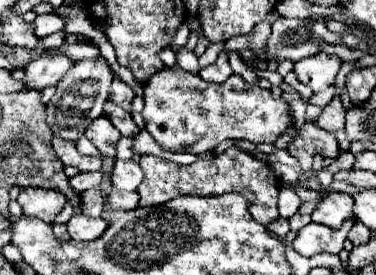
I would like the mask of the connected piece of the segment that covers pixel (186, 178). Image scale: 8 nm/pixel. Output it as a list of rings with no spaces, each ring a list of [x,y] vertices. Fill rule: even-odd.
[[[229,147],[225,153],[221,153],[213,159],[197,159],[191,165],[177,165],[177,163],[171,163],[171,161],[153,157],[153,155],[141,155],[139,165],[145,175],[137,189],[139,207],[159,205],[169,199],[175,199],[177,195],[187,195],[187,193],[209,197],[209,195],[221,195],[221,193],[229,193],[229,191],[241,193],[247,189],[255,195],[255,201],[249,207],[251,207],[251,217],[257,223],[267,225],[279,217],[279,213],[277,213],[277,195],[279,195],[279,185],[281,185],[279,177],[265,161],[261,161],[259,157],[245,153],[237,147]]]

